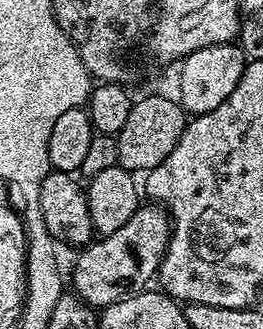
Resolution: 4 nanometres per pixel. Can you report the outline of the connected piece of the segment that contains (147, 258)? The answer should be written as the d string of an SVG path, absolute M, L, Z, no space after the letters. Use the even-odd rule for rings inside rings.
M140 206L112 234L95 239L74 260L74 288L79 300L95 310L103 310L110 304L120 302L126 296L141 292L151 279L157 277L162 256L170 241L170 217L161 206Z

